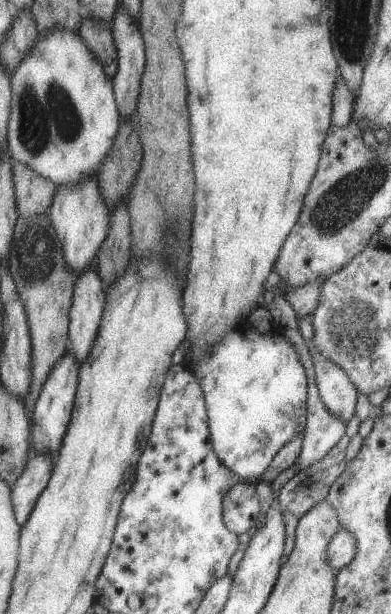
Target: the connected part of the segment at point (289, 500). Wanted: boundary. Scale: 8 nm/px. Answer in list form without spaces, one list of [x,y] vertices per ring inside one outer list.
[[[345,434],[339,438],[337,442],[325,453],[325,456],[317,462],[313,462],[311,466],[306,466],[303,470],[299,470],[297,474],[293,475],[279,490],[277,494],[277,501],[275,505],[281,510],[284,522],[284,547],[283,558],[287,558],[294,546],[294,538],[296,532],[297,522],[305,512],[313,508],[317,502],[321,502],[329,492],[329,486],[337,480],[337,477],[343,470],[345,470],[345,448],[349,437]]]

